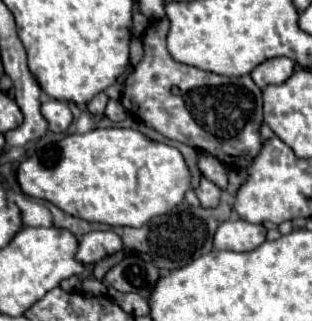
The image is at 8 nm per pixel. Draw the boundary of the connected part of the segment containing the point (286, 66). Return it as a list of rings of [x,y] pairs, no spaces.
[[[274,57],[268,59],[264,63],[260,63],[250,75],[254,79],[254,83],[264,89],[266,85],[280,85],[282,81],[286,81],[290,77],[290,73],[294,71],[294,61],[288,57]]]

